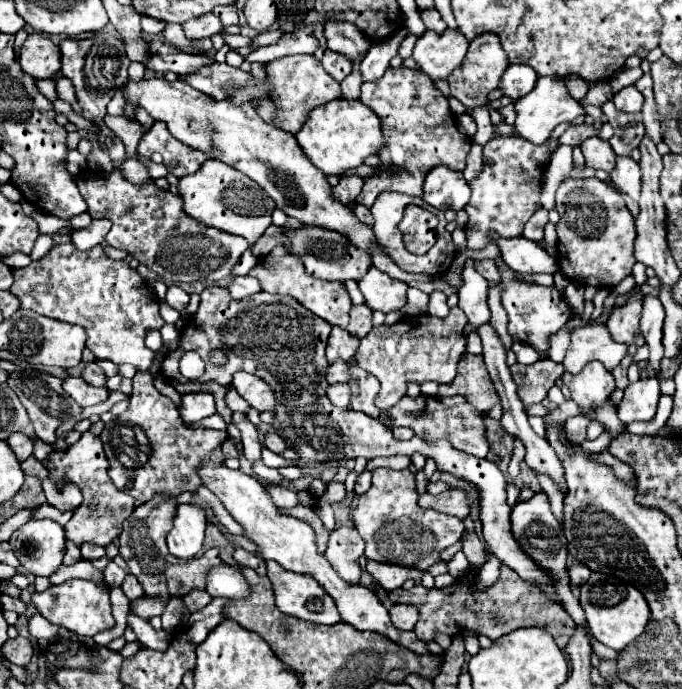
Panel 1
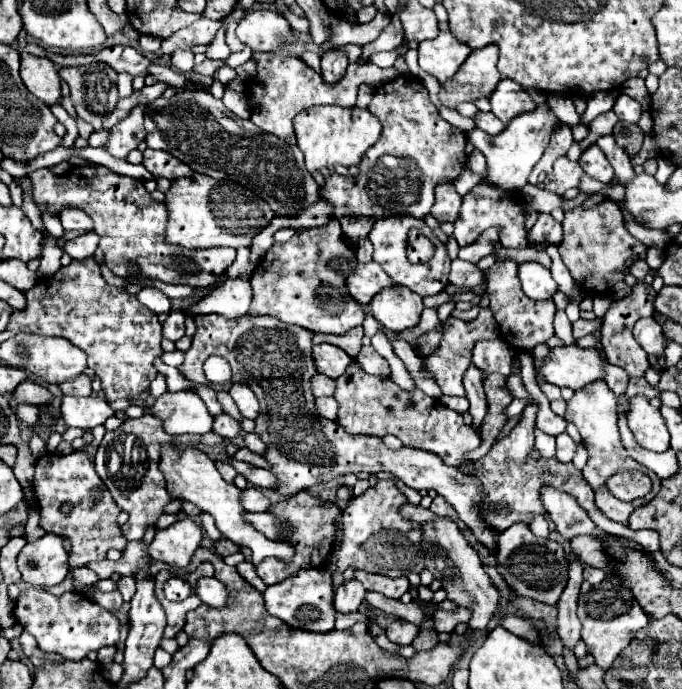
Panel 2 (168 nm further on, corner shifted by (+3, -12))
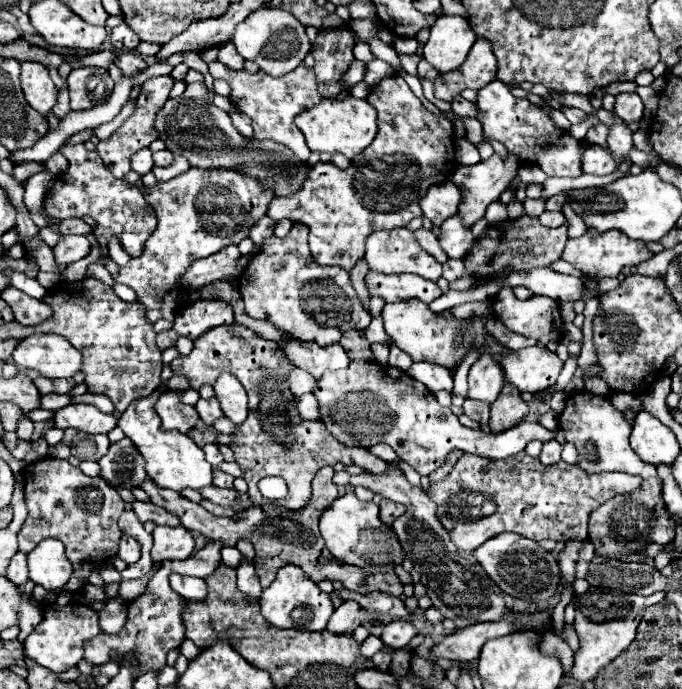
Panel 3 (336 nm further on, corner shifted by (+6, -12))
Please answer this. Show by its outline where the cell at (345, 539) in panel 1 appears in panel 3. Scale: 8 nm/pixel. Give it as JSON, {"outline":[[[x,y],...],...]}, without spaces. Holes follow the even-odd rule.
{"outline":[[[343,602],[331,616],[327,630],[331,634],[337,636],[345,636],[345,634],[353,634],[353,628],[357,628],[359,622],[359,604],[357,602]]]}

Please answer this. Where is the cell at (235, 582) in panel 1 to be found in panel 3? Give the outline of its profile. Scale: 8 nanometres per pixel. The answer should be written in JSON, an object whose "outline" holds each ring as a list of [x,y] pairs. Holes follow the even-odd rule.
{"outline":[[[171,574],[169,582],[171,582],[171,588],[185,600],[203,600],[207,596],[207,584],[203,578]]]}

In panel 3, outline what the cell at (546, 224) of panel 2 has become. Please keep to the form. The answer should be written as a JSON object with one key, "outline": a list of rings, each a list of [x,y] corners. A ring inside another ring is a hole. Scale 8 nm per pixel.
{"outline":[[[543,212],[543,214],[539,216],[539,220],[541,220],[541,224],[547,226],[547,228],[559,228],[559,226],[565,224],[563,212]]]}

